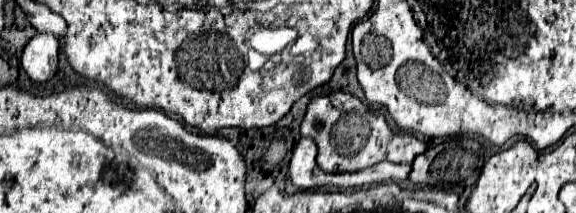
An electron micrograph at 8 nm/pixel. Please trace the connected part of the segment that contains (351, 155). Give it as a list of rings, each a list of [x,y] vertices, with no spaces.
[[[332,92],[328,96],[312,98],[308,104],[304,122],[302,122],[302,136],[314,138],[318,146],[318,166],[324,172],[356,172],[376,162],[388,160],[396,164],[410,164],[414,156],[426,150],[426,144],[420,142],[416,136],[400,134],[388,128],[384,116],[380,112],[372,112],[370,106],[362,104],[356,96],[346,92]]]

